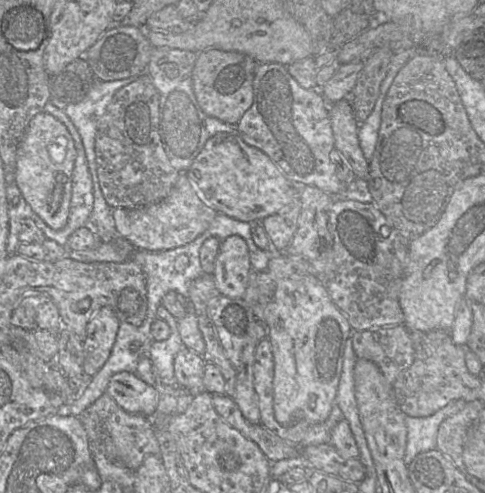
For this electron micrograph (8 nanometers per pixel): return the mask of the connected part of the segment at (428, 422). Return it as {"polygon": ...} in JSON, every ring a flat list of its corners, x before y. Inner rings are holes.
{"polygon":[[457,399,449,402,435,414,427,417,407,416,407,445,405,462,409,463,417,454,436,450,437,432,440,424,448,417,461,411,468,401]]}

